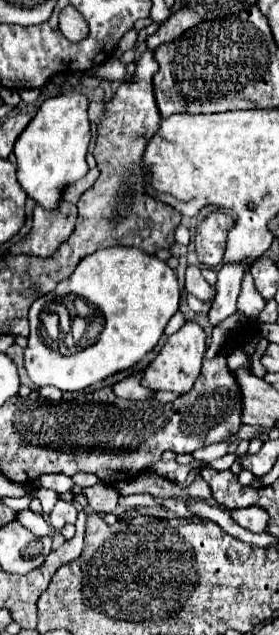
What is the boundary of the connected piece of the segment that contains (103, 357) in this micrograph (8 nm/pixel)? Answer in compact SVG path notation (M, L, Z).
M107 247L85 257L75 267L73 275L55 287L55 295L69 295L69 293L83 297L91 305L101 309L105 317L105 329L101 331L99 341L95 345L89 345L75 353L61 351L61 337L29 337L29 347L25 349L25 369L29 379L37 387L53 385L61 391L81 391L93 383L103 381L109 375L133 367L141 357L145 357L157 345L167 321L177 313L179 297L181 297L177 277L173 269L167 267L165 261L159 261L155 255L141 253L141 249L125 249L125 247Z

